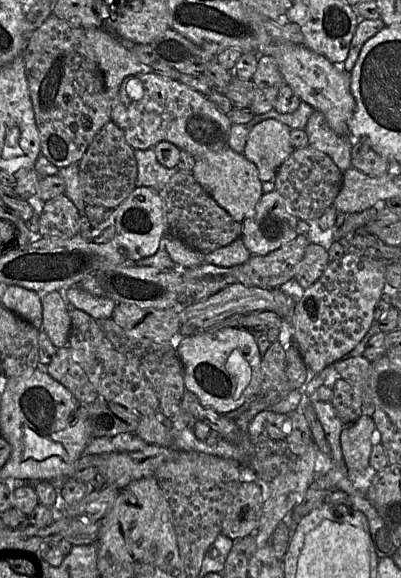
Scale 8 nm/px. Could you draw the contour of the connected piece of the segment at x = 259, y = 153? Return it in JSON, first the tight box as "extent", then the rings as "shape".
{"extent":[243,119,295,182],"shape":[[[265,119],[250,130],[243,154],[256,166],[261,182],[273,181],[279,167],[295,150],[290,131],[274,119]]]}

